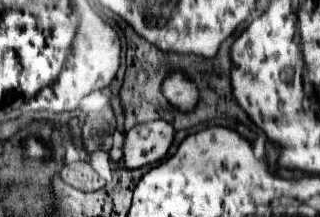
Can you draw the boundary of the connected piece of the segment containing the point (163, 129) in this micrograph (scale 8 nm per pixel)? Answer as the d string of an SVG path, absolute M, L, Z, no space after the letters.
M164 119L136 125L126 135L122 165L126 169L152 165L166 157L172 141L174 141L174 127Z

